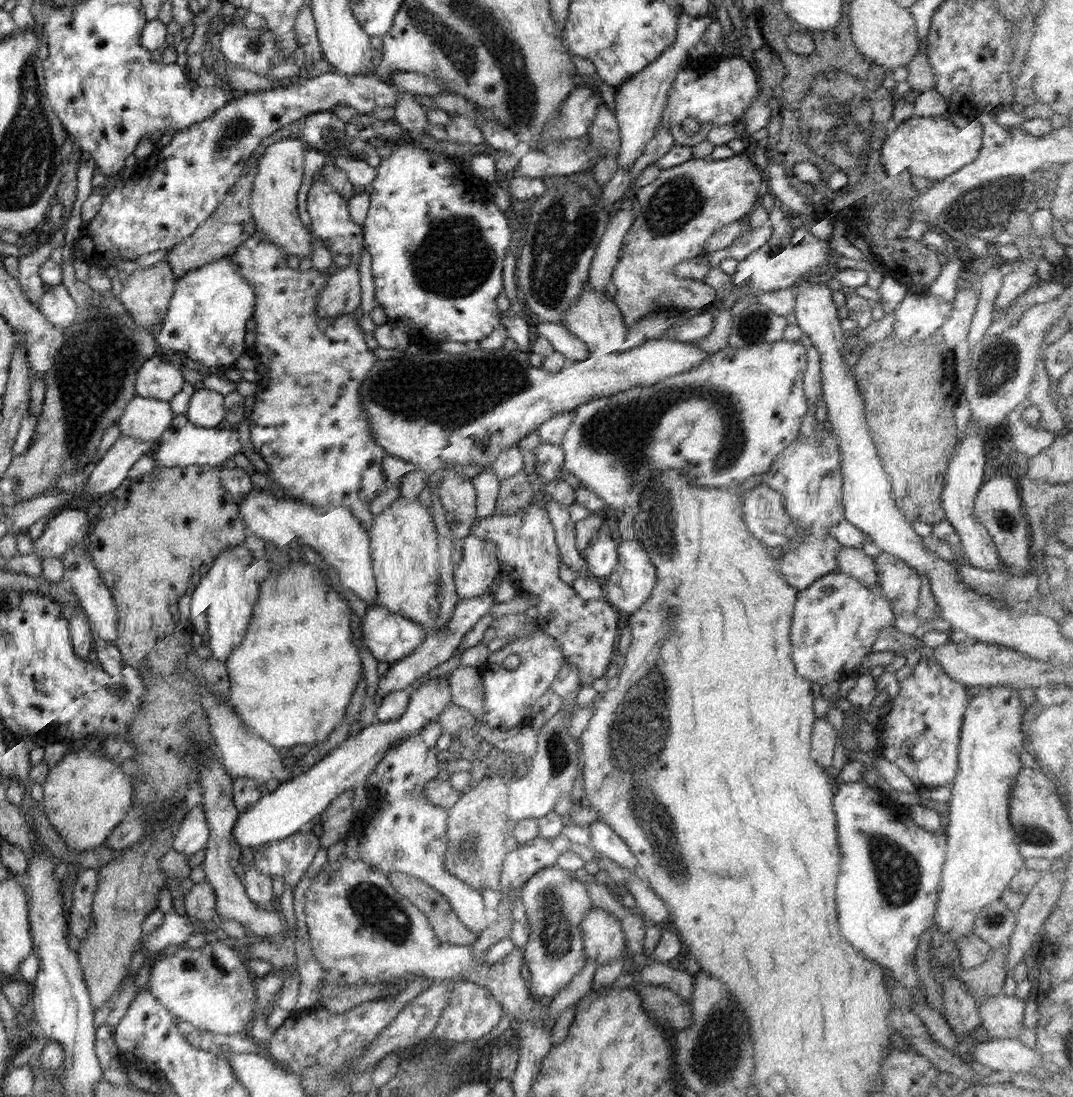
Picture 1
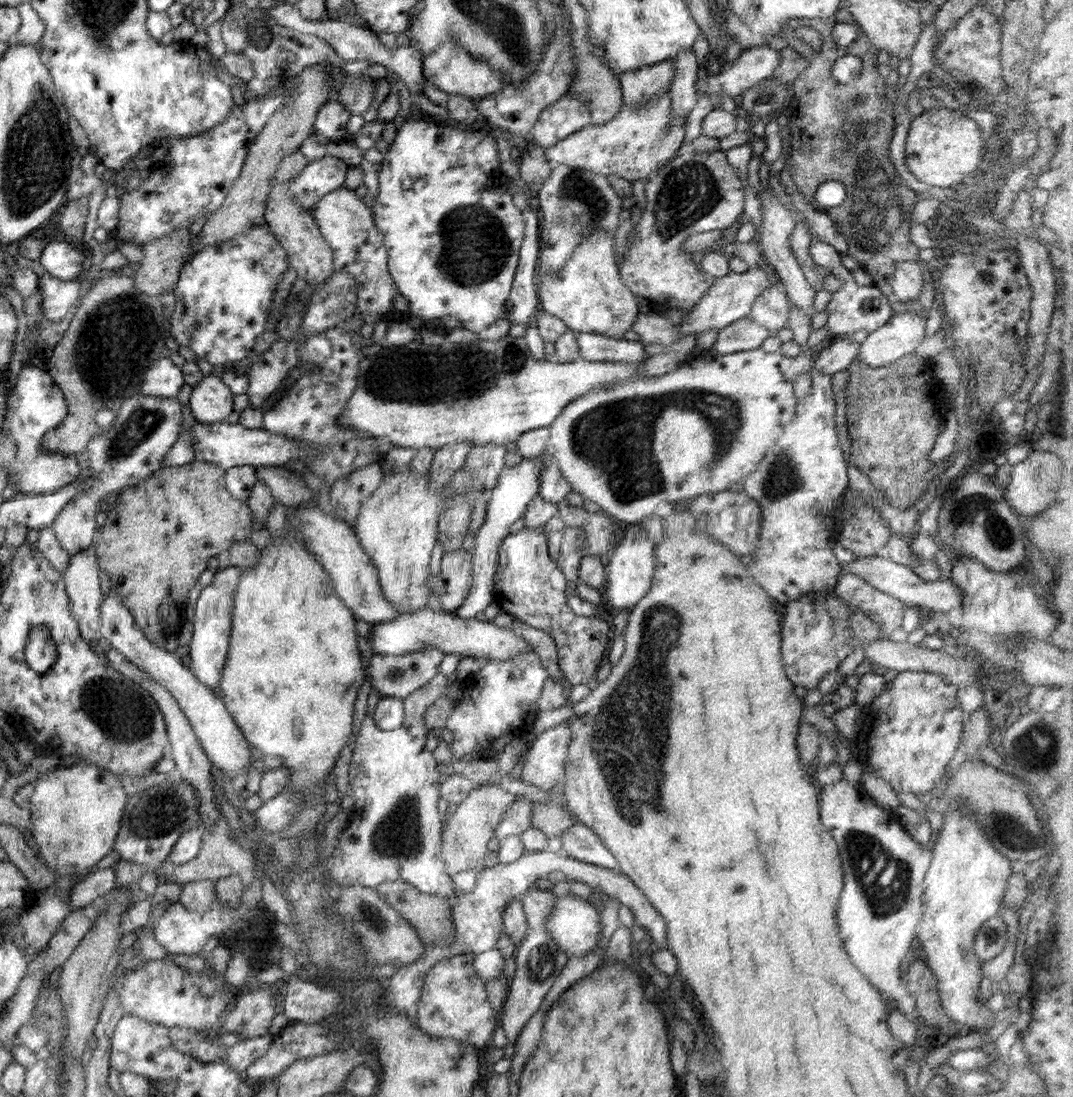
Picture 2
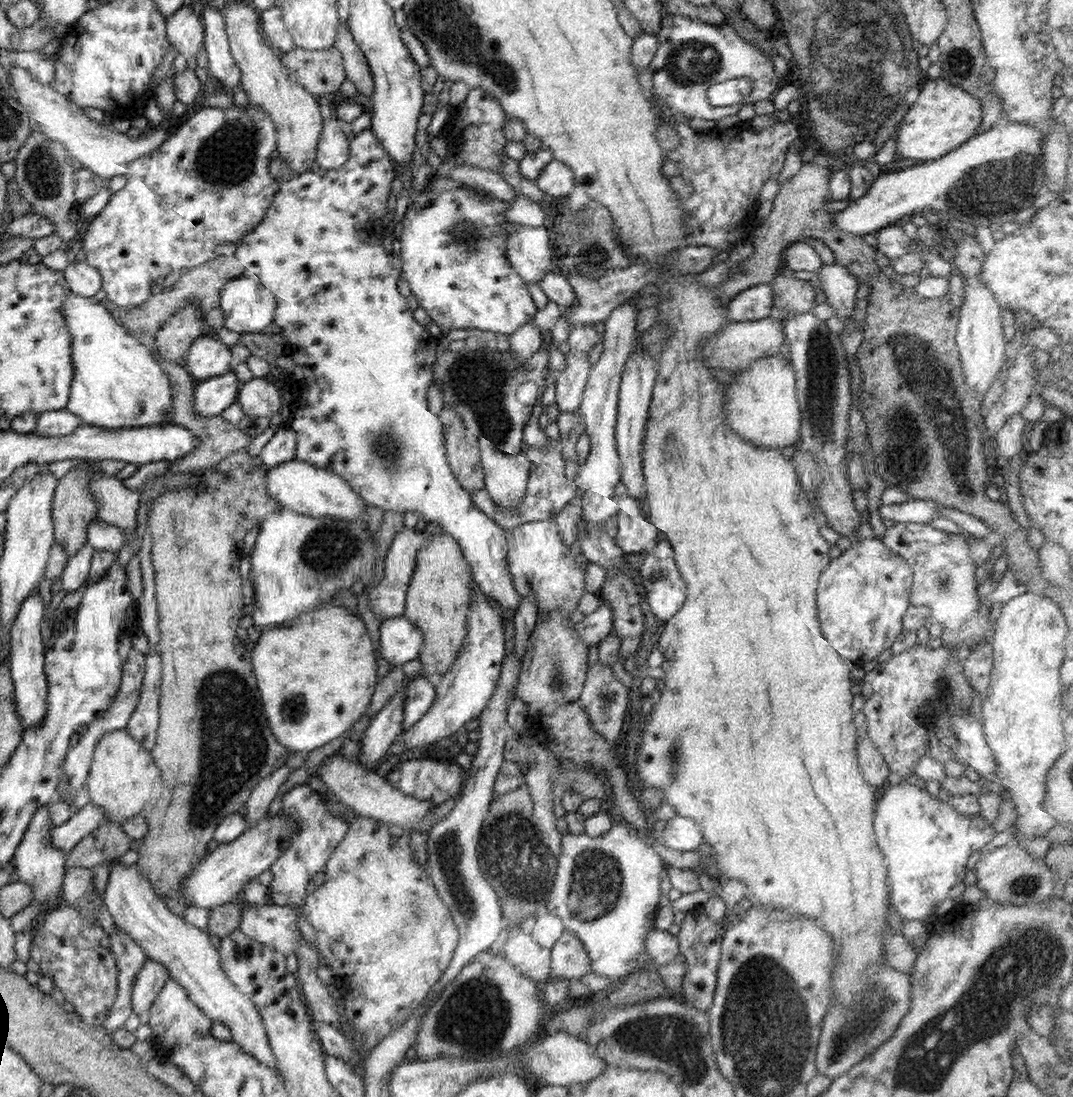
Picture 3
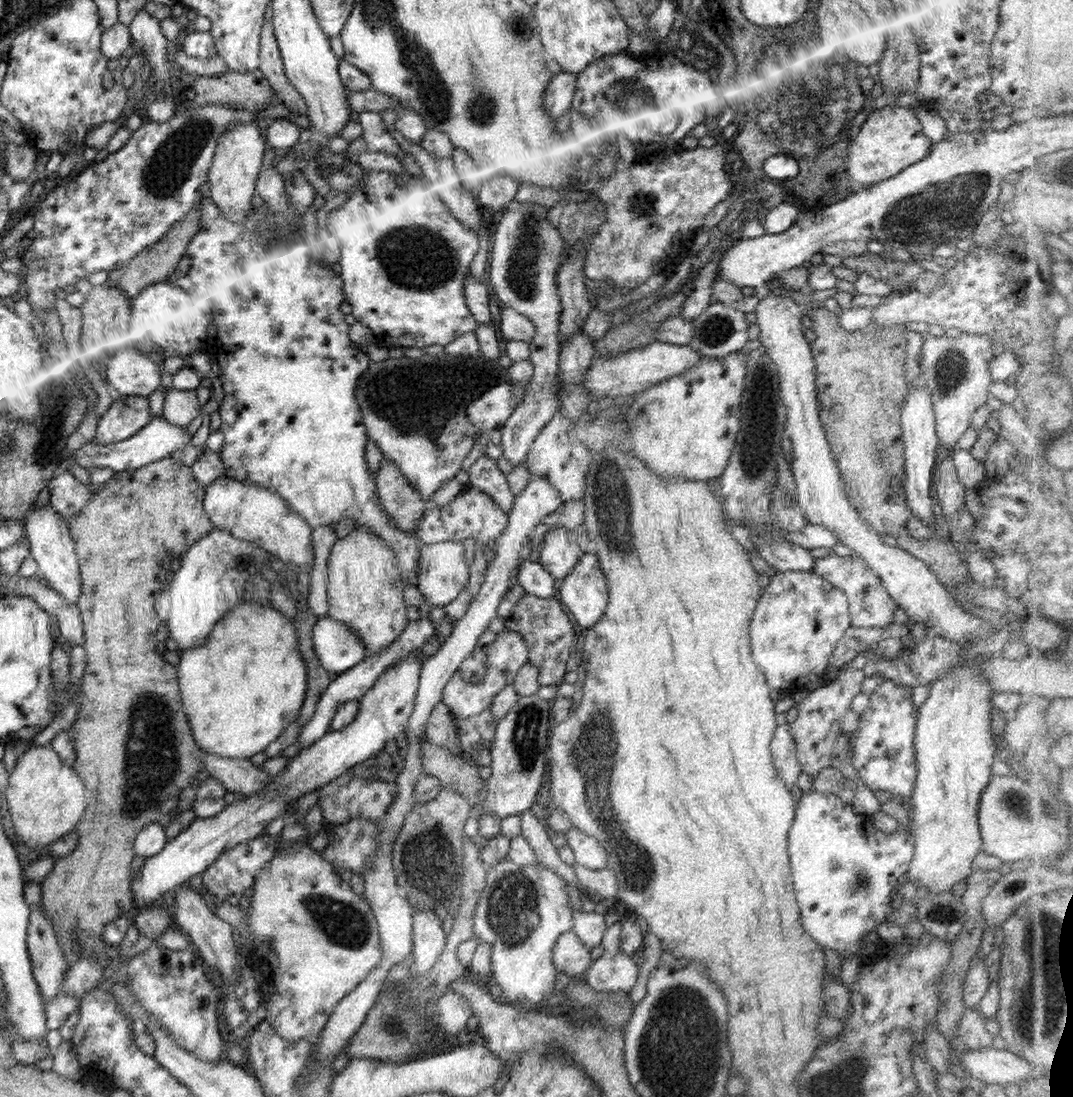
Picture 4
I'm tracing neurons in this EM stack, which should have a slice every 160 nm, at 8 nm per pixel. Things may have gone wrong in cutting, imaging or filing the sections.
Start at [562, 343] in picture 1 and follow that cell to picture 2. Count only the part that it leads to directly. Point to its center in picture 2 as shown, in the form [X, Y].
[594, 348]

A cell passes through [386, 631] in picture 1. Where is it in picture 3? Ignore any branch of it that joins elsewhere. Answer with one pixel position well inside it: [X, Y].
[399, 642]

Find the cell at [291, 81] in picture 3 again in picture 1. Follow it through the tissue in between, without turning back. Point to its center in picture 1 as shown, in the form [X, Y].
[279, 174]

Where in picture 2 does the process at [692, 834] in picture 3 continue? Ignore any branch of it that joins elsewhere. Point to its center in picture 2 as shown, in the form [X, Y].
[579, 842]

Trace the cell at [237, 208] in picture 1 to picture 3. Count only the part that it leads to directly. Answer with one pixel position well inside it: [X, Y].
[203, 285]

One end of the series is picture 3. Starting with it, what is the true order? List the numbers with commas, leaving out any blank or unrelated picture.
3, 4, 1, 2

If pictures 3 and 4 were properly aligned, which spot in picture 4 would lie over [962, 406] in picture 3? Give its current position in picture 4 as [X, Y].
[900, 433]

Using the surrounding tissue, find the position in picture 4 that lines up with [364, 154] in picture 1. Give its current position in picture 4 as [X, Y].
[324, 156]

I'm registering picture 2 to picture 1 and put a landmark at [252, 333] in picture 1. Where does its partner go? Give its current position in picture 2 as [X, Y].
[261, 327]

